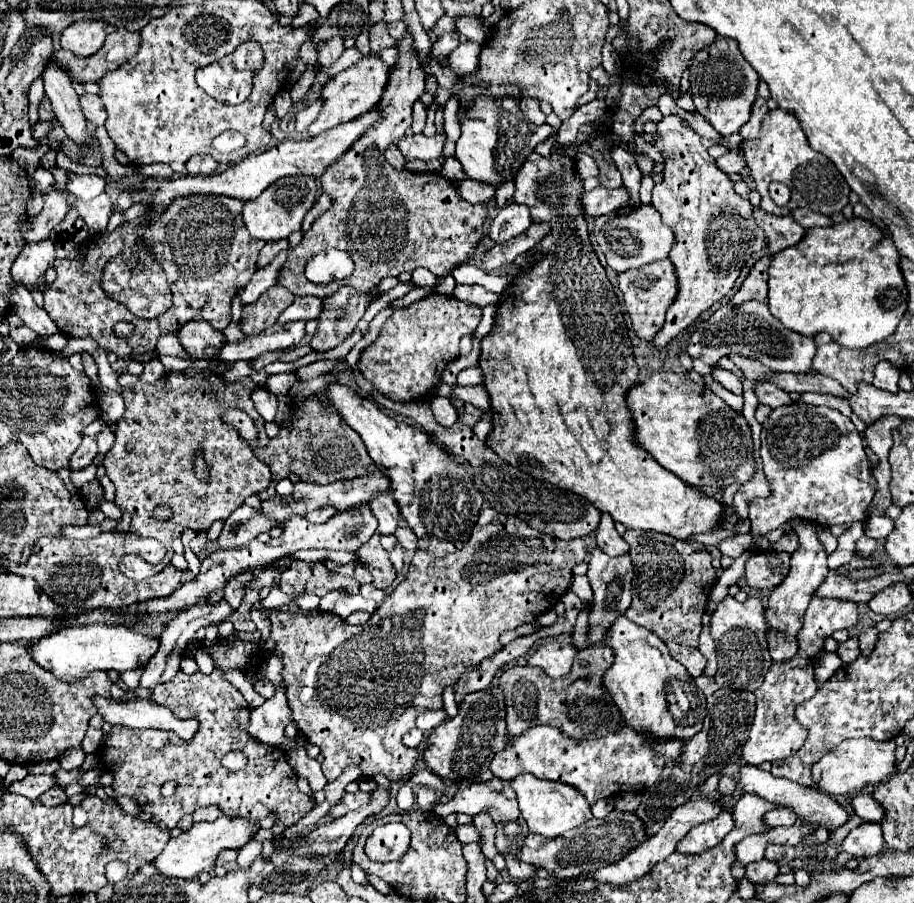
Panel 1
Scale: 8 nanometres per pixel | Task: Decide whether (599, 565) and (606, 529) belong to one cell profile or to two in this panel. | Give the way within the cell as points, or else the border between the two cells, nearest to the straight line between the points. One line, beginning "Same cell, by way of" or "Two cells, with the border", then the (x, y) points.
Two cells, with the border (594, 547), (601, 549), (602, 552), (606, 553), (606, 556), (611, 557), (620, 557), (621, 555), (628, 553)

